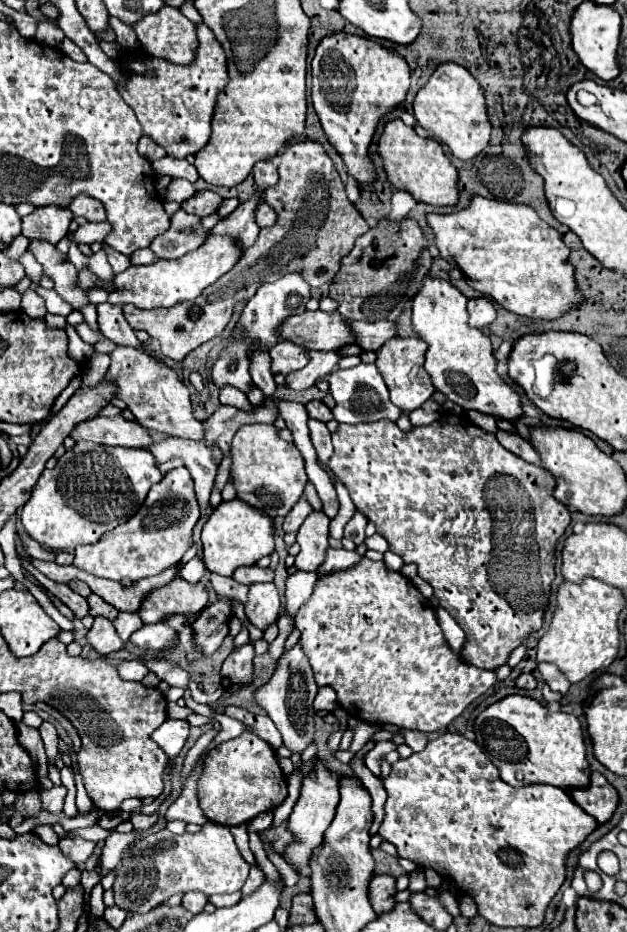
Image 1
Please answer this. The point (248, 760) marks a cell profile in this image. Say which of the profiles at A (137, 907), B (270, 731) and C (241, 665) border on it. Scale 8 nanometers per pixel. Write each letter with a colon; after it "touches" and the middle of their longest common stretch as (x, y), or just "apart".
A: touches (219, 823)
B: touches (262, 739)
C: apart

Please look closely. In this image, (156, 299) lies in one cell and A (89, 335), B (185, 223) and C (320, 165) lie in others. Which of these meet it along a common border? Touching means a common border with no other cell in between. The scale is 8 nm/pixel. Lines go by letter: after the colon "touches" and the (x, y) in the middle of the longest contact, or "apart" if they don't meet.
A: apart
B: touches (185, 253)
C: touches (185, 300)

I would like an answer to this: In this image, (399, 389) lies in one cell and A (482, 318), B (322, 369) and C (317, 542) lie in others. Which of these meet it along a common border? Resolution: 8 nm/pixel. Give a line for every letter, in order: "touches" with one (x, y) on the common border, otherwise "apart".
A: apart
B: apart
C: apart

